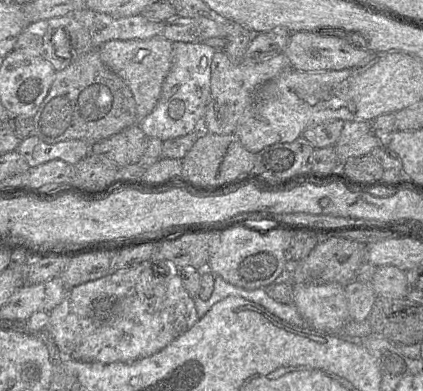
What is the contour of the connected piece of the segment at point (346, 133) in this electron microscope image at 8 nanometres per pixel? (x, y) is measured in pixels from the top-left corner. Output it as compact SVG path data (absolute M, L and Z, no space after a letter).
M344 122L340 137L334 145L340 166L350 158L369 155L380 146L380 140L372 131L370 122Z

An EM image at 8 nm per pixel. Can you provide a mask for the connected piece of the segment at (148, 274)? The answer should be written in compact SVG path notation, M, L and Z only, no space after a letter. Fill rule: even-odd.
M145 261L68 290L63 301L49 312L49 322L45 330L54 344L67 357L77 361L130 363L159 352L188 331L199 319L194 299L184 288L177 267L165 265L163 271L157 271L155 266L162 263L164 262Z

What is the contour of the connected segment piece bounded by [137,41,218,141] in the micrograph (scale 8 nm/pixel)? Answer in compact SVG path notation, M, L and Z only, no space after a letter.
M172 42L172 64L154 109L137 124L148 137L161 141L185 136L198 127L210 101L211 64L218 50L204 43Z

